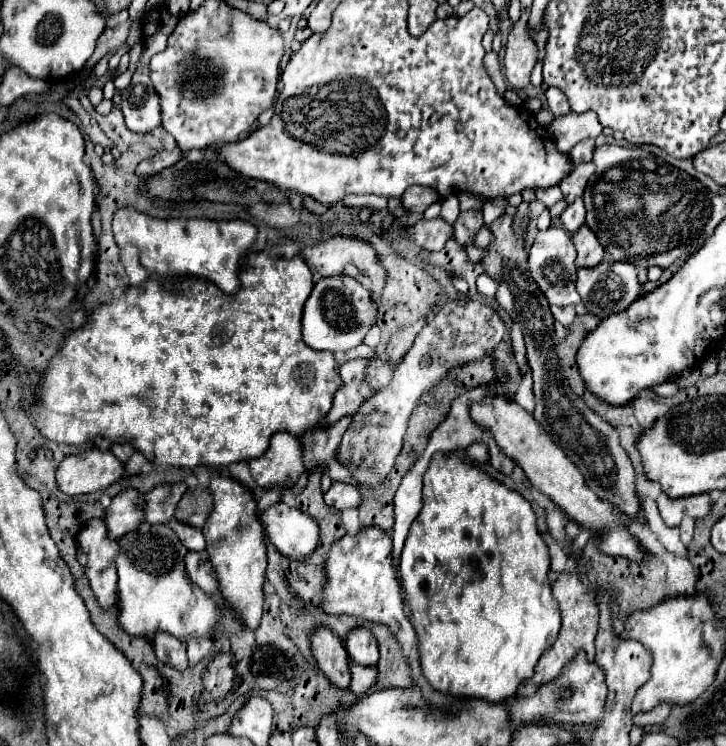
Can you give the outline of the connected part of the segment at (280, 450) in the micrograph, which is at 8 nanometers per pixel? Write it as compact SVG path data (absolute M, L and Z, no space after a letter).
M285 431L275 433L269 449L261 457L249 461L249 469L255 485L261 489L273 487L275 483L281 487L297 485L305 475L301 439Z

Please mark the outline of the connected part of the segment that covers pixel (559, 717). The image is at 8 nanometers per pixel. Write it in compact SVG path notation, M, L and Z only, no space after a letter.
M585 651L577 653L577 657L561 671L561 675L545 685L539 685L535 695L519 697L509 703L509 713L513 713L513 721L533 723L545 717L545 723L579 723L579 725L593 725L597 727L603 719L605 709L605 677L603 669L595 661L587 661Z

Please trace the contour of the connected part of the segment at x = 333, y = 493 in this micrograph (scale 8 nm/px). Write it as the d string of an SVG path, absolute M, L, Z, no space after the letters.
M335 481L331 489L325 493L325 503L335 509L349 509L361 505L361 493L357 483L343 483Z

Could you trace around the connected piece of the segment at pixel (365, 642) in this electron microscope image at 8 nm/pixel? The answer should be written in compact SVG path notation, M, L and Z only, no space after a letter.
M367 627L351 629L345 637L345 649L357 665L375 665L379 659L375 635Z

